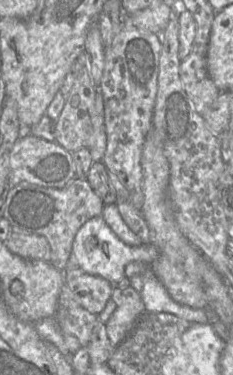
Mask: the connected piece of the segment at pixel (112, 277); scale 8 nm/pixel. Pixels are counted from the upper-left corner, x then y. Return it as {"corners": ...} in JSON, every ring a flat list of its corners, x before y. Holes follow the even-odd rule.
{"corners":[[101,216,87,221,76,233,72,252,69,257,66,271,81,271,89,275,98,276,111,284,122,281,125,276,125,267,134,261,150,264,158,255,159,250,153,244,142,243,140,246,129,246,122,242],[95,245,94,249,91,249]]}

